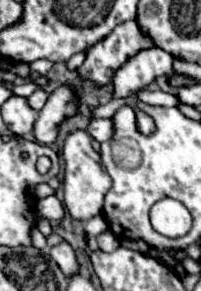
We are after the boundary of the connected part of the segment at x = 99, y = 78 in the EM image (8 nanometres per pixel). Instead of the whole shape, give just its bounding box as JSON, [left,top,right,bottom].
[77,19,153,87]

